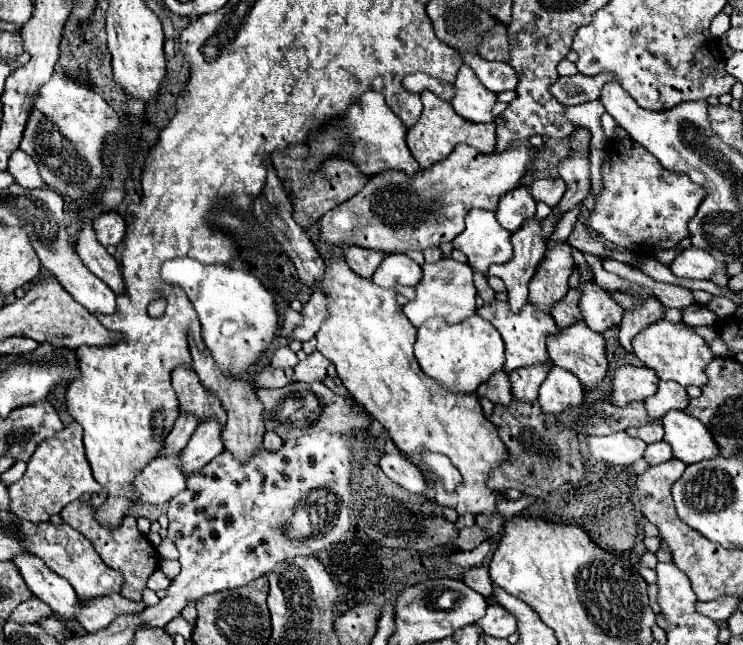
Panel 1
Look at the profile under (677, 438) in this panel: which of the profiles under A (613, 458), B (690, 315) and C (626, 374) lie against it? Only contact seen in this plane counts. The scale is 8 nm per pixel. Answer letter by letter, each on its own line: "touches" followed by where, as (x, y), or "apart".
A: apart
B: apart
C: apart

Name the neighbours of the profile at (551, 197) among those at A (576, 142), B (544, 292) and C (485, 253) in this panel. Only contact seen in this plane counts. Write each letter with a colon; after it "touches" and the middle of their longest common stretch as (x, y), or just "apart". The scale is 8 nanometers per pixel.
A: touches (563, 193)
B: apart
C: apart

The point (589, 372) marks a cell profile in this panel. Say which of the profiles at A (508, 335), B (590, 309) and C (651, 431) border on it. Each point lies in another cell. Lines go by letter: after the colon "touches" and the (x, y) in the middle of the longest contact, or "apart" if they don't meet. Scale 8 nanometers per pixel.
A: touches (546, 345)
B: touches (591, 328)
C: apart

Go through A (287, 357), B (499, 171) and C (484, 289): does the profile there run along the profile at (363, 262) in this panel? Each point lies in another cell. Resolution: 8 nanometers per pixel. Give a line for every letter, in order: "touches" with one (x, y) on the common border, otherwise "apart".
A: apart
B: touches (366, 248)
C: apart

